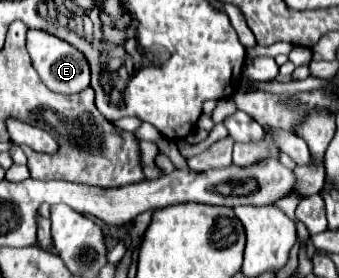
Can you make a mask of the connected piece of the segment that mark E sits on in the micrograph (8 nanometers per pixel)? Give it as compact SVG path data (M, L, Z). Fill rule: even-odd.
M29 30L27 32L27 52L31 56L33 68L37 70L41 82L57 94L77 94L85 88L89 88L89 64L77 52L73 46L65 44L63 40L57 40L55 36L49 36L41 30Z

